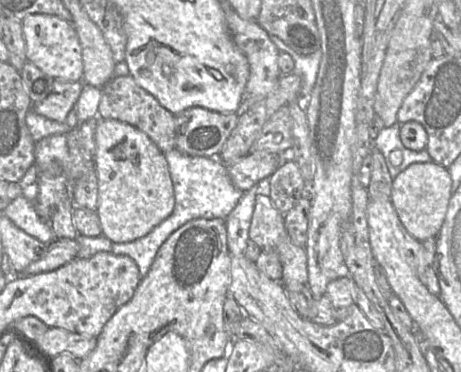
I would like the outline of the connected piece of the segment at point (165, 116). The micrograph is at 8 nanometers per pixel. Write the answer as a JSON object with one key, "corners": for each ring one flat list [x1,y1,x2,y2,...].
{"corners":[[130,74,113,77,101,91,99,119,115,119,137,128,145,133,163,154,175,149,176,115,165,109,152,94,140,87]]}

